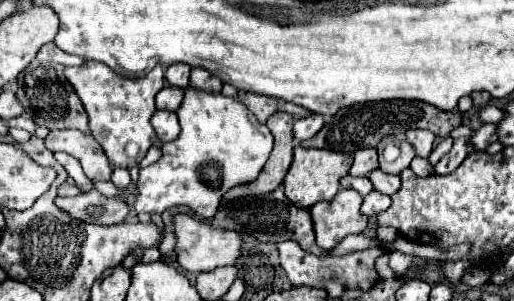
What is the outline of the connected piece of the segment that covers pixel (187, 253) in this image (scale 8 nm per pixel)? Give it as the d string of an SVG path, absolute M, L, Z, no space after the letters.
M178 214L174 220L176 226L176 254L178 264L188 272L210 272L218 266L234 266L242 254L242 236L232 230L220 230L212 224L192 218L190 214Z

